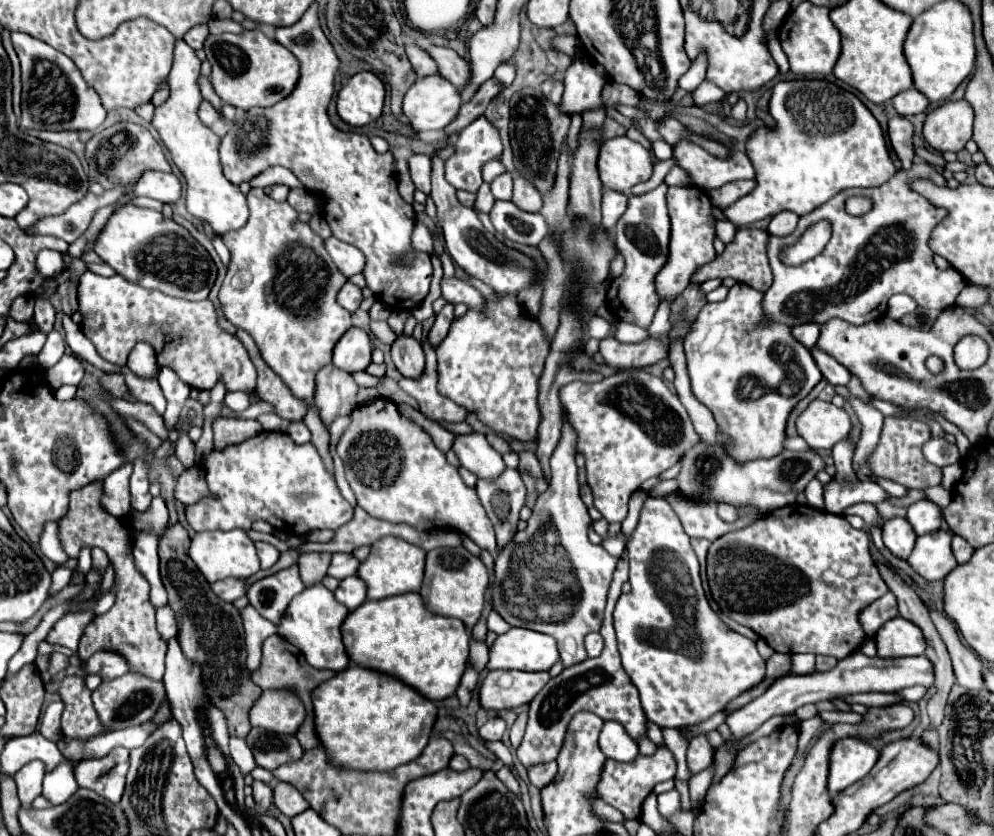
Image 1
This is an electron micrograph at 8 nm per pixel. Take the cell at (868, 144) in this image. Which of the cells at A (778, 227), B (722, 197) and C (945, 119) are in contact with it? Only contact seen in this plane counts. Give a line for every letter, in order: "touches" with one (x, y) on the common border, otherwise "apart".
A: touches (786, 210)
B: touches (742, 195)
C: apart

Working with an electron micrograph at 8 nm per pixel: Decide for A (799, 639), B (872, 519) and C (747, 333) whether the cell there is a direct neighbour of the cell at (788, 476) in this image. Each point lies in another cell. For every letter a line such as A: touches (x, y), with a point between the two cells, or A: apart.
A: touches (779, 508)
B: apart
C: touches (750, 459)

